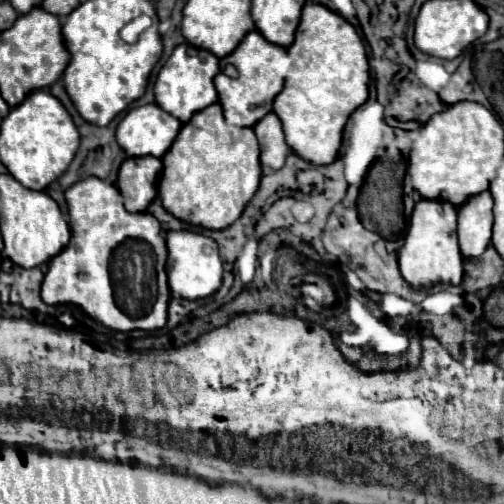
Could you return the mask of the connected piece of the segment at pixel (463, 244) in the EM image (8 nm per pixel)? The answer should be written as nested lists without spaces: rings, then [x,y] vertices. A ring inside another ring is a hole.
[[[482,191],[458,211],[458,241],[464,257],[480,257],[492,237],[492,195]]]

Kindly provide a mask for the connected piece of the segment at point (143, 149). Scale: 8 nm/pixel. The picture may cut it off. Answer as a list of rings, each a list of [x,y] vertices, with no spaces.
[[[148,103],[126,113],[126,117],[118,123],[116,141],[130,157],[162,157],[172,145],[180,127],[182,123],[174,115],[156,103]]]

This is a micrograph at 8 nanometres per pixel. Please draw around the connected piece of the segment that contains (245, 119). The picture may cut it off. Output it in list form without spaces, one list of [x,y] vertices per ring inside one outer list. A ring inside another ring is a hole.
[[[258,31],[246,33],[242,43],[230,55],[220,59],[220,73],[214,77],[218,99],[224,109],[224,119],[238,127],[254,127],[266,113],[274,113],[274,97],[284,89],[290,71],[292,59],[288,55],[288,47],[266,43]],[[226,65],[234,65],[238,77],[226,77],[222,73]]]

